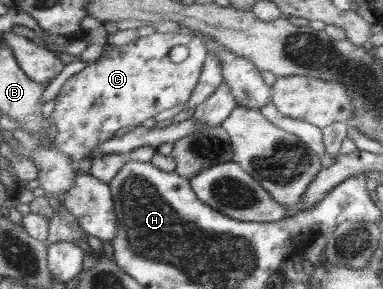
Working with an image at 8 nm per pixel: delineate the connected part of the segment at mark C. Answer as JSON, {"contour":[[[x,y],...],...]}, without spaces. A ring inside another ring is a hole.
{"contour":[[[185,30],[169,33],[156,31],[151,36],[141,36],[131,45],[108,46],[95,62],[69,78],[57,96],[56,109],[51,117],[58,128],[56,139],[59,150],[71,156],[78,169],[81,159],[91,159],[95,148],[115,138],[117,131],[125,127],[144,126],[144,123],[157,117],[162,111],[176,105],[189,104],[200,85],[201,74],[210,52],[208,43],[201,36]],[[177,45],[185,45],[190,50],[189,57],[180,63],[171,59],[171,51]]]}

